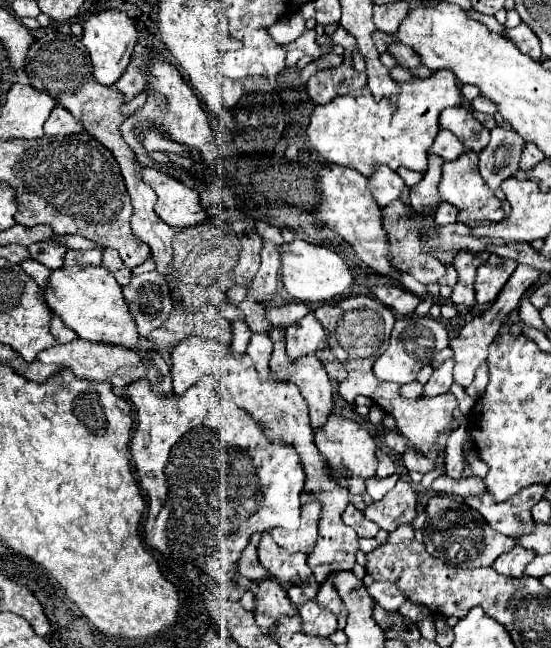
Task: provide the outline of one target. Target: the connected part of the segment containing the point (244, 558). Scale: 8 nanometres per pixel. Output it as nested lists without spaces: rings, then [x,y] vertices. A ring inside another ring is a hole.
[[[253,533],[249,539],[249,545],[243,549],[239,561],[237,561],[237,571],[235,575],[243,575],[251,581],[255,579],[265,579],[267,571],[261,567],[259,559],[257,559],[257,545],[259,545],[259,533]]]

